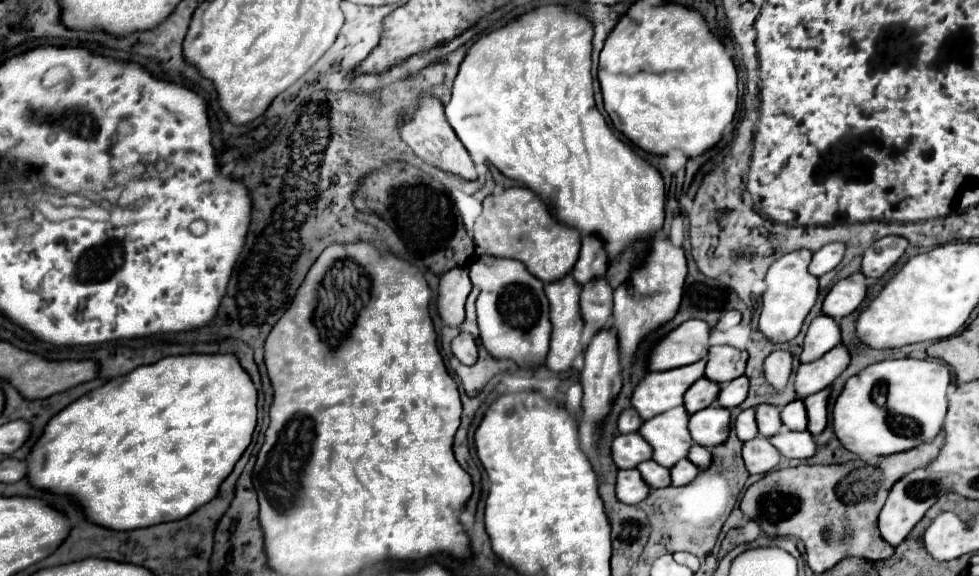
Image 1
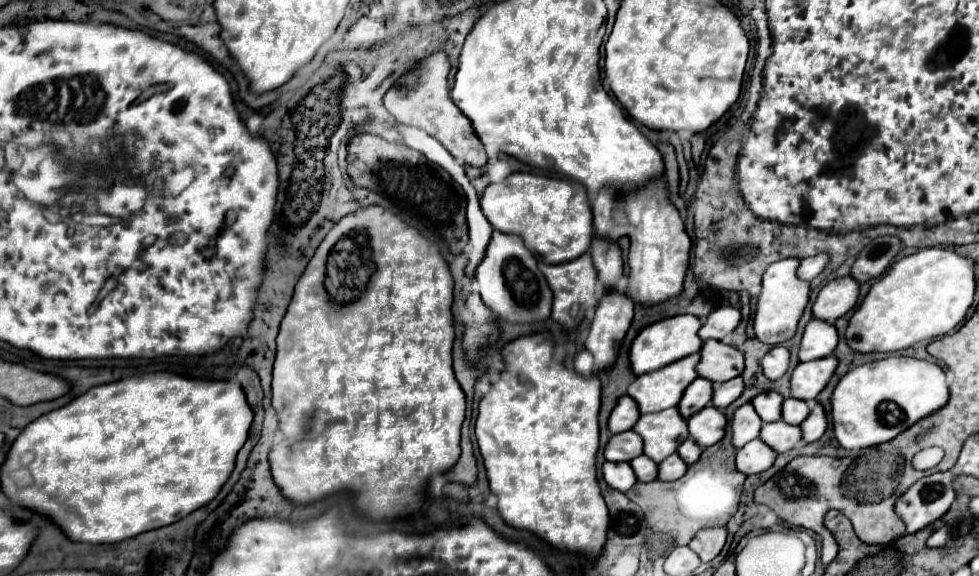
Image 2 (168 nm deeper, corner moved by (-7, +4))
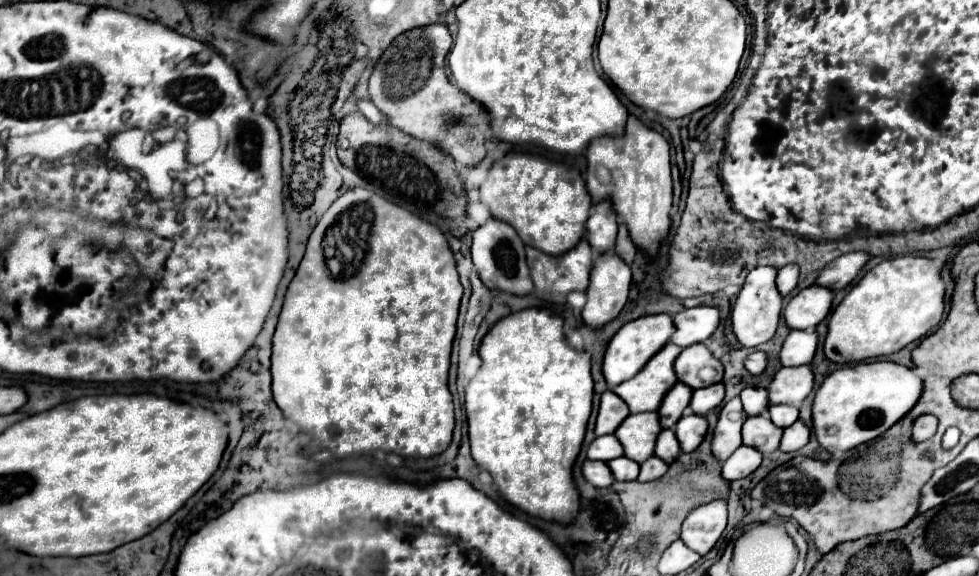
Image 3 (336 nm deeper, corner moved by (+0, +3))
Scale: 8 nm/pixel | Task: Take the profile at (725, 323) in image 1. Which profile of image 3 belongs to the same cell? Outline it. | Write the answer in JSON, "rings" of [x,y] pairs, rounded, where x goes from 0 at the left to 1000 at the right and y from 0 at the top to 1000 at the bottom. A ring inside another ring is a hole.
{"rings":[[[707,533],[691,543],[686,557],[691,578],[684,585],[684,595],[699,606],[723,589],[735,561],[735,543],[729,533]]]}

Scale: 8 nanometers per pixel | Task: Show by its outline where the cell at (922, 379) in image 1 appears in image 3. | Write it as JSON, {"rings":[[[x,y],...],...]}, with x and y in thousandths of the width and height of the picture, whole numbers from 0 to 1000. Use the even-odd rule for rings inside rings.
{"rings":[[[874,630],[872,637],[860,637],[848,648],[829,700],[829,741],[836,769],[846,783],[866,783],[885,766],[899,759],[919,724],[923,724],[932,703],[940,693],[942,655],[934,641],[911,630]]]}

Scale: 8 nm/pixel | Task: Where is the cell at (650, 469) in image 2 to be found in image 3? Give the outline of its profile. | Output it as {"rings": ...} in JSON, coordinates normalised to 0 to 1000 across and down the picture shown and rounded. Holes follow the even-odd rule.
{"rings":[[[629,793],[621,800],[621,811],[625,814],[625,825],[629,835],[648,835],[654,818],[654,807],[648,800],[641,800],[639,793]]]}

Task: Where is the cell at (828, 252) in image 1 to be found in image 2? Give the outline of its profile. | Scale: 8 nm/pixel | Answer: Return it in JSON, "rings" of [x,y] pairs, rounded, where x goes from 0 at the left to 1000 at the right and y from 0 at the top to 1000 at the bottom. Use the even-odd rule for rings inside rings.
{"rings":[[[837,438],[837,441],[828,444],[828,448],[820,448],[818,458],[816,458],[816,469],[814,469],[816,483],[818,486],[830,486],[830,483],[835,483],[843,469],[845,455],[847,455],[847,441],[845,438]]]}

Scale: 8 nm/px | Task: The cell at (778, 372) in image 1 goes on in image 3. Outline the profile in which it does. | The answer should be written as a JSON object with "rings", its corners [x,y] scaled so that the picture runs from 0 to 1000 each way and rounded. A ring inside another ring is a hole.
{"rings":[[[778,609],[766,613],[760,634],[762,634],[762,641],[764,641],[768,651],[776,651],[776,648],[782,641],[782,613],[778,613]]]}

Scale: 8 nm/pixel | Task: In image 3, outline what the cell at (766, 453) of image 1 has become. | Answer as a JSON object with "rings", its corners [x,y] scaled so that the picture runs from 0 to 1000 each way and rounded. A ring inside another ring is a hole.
{"rings":[[[754,776],[740,804],[737,804],[737,828],[742,835],[752,835],[764,828],[768,818],[772,818],[778,804],[778,786],[768,776]]]}

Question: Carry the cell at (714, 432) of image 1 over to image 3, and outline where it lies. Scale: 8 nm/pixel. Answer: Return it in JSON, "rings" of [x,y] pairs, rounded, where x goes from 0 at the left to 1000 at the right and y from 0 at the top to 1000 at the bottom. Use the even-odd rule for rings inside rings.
{"rings":[[[711,717],[699,720],[688,738],[688,752],[691,752],[691,762],[695,766],[695,780],[699,786],[711,780],[711,773],[715,773],[715,766],[719,762],[721,745],[723,745],[723,734],[721,734],[721,727],[717,720],[711,720]]]}

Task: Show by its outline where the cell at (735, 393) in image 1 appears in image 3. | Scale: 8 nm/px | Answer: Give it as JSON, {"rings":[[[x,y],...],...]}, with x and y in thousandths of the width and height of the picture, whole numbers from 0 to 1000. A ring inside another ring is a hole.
{"rings":[[[731,665],[719,675],[711,675],[707,679],[707,693],[703,710],[711,720],[721,720],[723,714],[727,714],[731,703],[735,703],[735,696],[740,693],[740,668]]]}

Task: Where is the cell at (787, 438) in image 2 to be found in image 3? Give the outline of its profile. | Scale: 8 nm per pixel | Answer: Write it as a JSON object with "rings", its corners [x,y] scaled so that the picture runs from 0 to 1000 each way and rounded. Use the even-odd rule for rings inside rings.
{"rings":[[[784,714],[762,724],[758,738],[758,769],[778,786],[793,783],[797,773],[797,759],[799,759],[799,745],[789,734]]]}

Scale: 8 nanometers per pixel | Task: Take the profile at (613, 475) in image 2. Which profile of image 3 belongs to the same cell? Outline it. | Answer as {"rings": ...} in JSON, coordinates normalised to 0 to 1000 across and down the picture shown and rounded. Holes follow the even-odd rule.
{"rings":[[[599,797],[594,804],[594,825],[605,842],[621,842],[623,845],[627,839],[627,828],[625,828],[621,807],[615,804],[615,800],[603,800],[603,797]]]}

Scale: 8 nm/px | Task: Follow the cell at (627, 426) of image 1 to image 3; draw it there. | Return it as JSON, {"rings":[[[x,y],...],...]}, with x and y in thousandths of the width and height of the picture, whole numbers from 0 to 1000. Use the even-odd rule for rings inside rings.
{"rings":[[[617,679],[613,689],[613,710],[611,710],[611,724],[609,724],[609,755],[623,755],[631,745],[631,738],[641,724],[641,707],[637,703],[637,696],[633,696],[633,689],[629,689],[629,682],[625,679]]]}

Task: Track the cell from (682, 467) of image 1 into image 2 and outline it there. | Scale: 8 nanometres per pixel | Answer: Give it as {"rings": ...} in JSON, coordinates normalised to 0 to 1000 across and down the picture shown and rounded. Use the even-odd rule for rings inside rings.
{"rings":[[[685,788],[681,799],[677,799],[677,802],[673,806],[673,833],[677,833],[677,837],[694,833],[694,830],[700,826],[702,813],[704,813],[704,809],[698,802],[696,792]]]}

